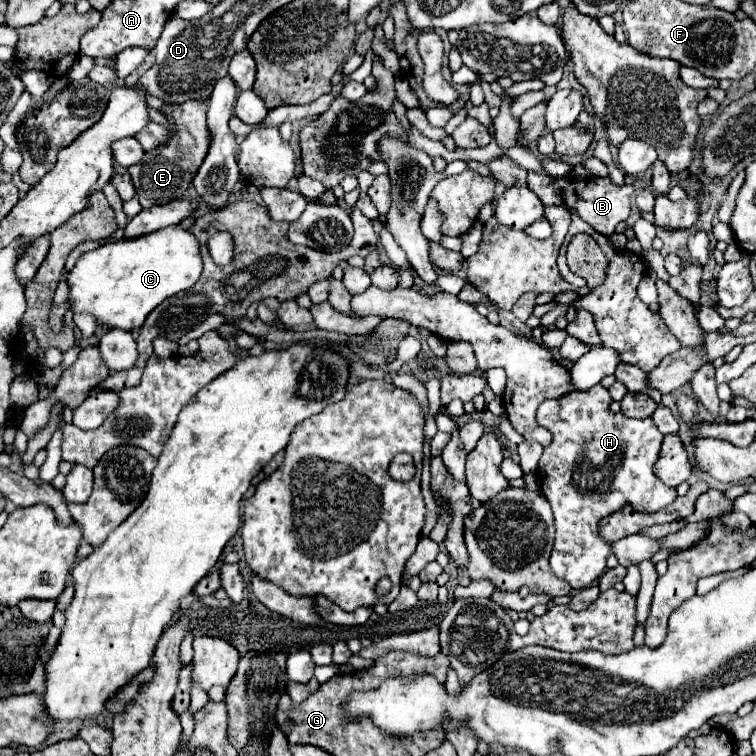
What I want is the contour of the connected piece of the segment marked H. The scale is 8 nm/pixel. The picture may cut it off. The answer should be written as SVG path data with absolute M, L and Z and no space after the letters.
M596 384L586 392L570 392L562 398L546 400L536 414L538 424L552 432L552 444L544 448L536 472L540 478L540 490L548 498L556 518L556 542L550 556L550 568L558 578L568 580L574 590L588 588L606 570L610 544L600 540L598 536L600 518L622 510L626 504L630 504L634 510L640 512L656 512L672 504L678 496L676 488L662 484L652 472L652 464L656 462L664 438L656 428L656 424L650 418L634 420L622 414L612 414L610 402L612 398L608 390Z

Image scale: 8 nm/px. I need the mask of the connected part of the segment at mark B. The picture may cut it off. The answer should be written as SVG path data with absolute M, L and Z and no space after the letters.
M532 170L528 172L528 188L534 190L546 206L562 206L576 212L584 222L604 236L612 236L616 224L630 216L630 196L634 192L632 186L616 186L610 178L578 178L574 172L564 178L552 178Z

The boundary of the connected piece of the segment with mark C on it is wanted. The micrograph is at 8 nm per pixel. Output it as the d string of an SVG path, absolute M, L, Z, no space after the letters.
M176 200L172 204L142 210L126 226L124 236L128 240L122 238L118 242L104 244L92 252L86 252L68 274L70 310L74 314L92 314L104 328L120 328L132 332L142 328L146 316L162 300L192 288L202 272L198 242L188 230L182 230L174 224L188 218L194 208L196 202Z

